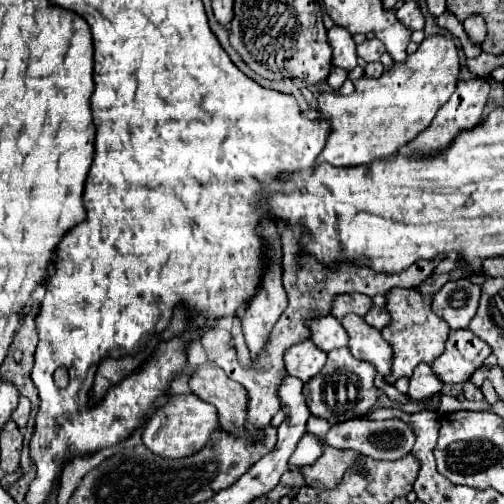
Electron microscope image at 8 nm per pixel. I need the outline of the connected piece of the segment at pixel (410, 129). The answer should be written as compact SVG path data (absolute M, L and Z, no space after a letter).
M436 33L428 35L404 63L394 63L378 79L362 77L354 81L356 91L350 97L336 91L322 93L318 97L318 111L320 117L332 123L332 131L316 163L324 161L338 167L352 167L394 155L432 123L438 109L454 93L458 77L460 49L452 37Z

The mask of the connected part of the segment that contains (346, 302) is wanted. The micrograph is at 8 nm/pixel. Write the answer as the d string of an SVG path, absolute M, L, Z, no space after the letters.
M338 295L336 303L332 305L332 313L336 319L344 319L348 313L364 317L372 309L372 305L372 299L364 295Z

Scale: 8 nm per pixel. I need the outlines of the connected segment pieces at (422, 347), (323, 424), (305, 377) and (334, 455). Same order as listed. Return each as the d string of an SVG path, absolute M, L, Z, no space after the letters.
M418 289L390 291L386 295L386 309L392 315L392 323L382 329L382 337L394 349L392 373L386 383L394 383L398 377L410 377L418 363L434 363L434 359L438 359L444 351L450 327L432 311L432 295L422 295Z
M314 415L308 419L308 433L324 435L328 429L330 429L330 423L326 419L320 419L320 417L314 417Z
M310 339L304 343L292 345L284 353L286 371L304 383L310 381L314 375L318 375L320 369L324 367L324 363L326 363L326 353L322 349L318 349Z
M324 445L324 453L316 459L316 463L300 467L300 473L308 485L328 489L342 479L346 467L350 467L356 457L356 451L334 449L330 445Z

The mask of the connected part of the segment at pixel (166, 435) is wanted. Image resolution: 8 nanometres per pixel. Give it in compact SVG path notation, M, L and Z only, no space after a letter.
M192 393L172 395L172 399L168 399L160 407L160 411L156 411L156 415L152 415L152 419L148 419L148 423L144 425L142 441L152 453L160 457L182 459L204 449L212 441L212 435L218 433L218 429L220 429L220 421L218 421L216 407L204 403Z

